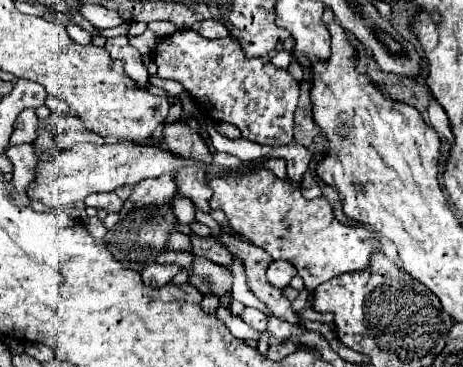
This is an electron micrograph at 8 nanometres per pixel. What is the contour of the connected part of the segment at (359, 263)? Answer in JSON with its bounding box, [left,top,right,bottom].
[209,168,379,292]

